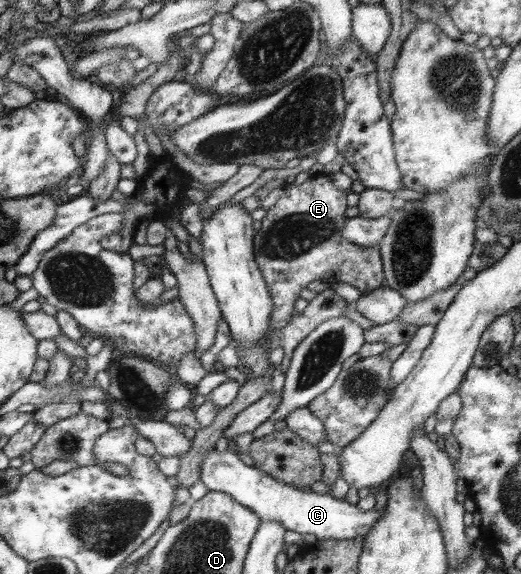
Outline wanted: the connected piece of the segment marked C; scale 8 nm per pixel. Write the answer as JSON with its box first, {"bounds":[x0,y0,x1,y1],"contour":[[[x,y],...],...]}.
{"bounds":[200,451,385,541],"contour":[[[208,451],[200,463],[200,480],[208,490],[231,495],[245,507],[249,507],[263,521],[281,522],[285,530],[291,530],[313,541],[326,539],[353,539],[365,537],[379,517],[385,516],[383,509],[361,510],[346,500],[334,499],[329,493],[319,495],[312,491],[301,491],[280,483],[255,466],[247,466],[239,459],[237,451]]]}

